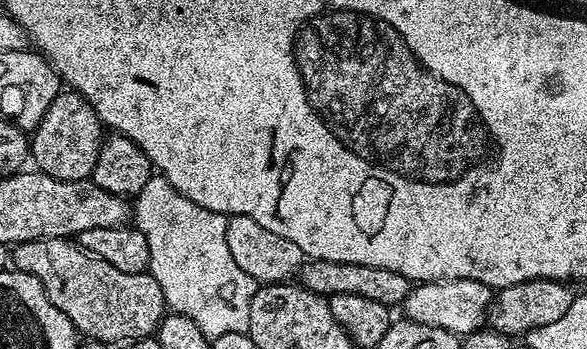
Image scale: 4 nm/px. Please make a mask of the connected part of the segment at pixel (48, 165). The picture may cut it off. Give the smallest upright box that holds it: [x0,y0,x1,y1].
[30,91,102,181]

